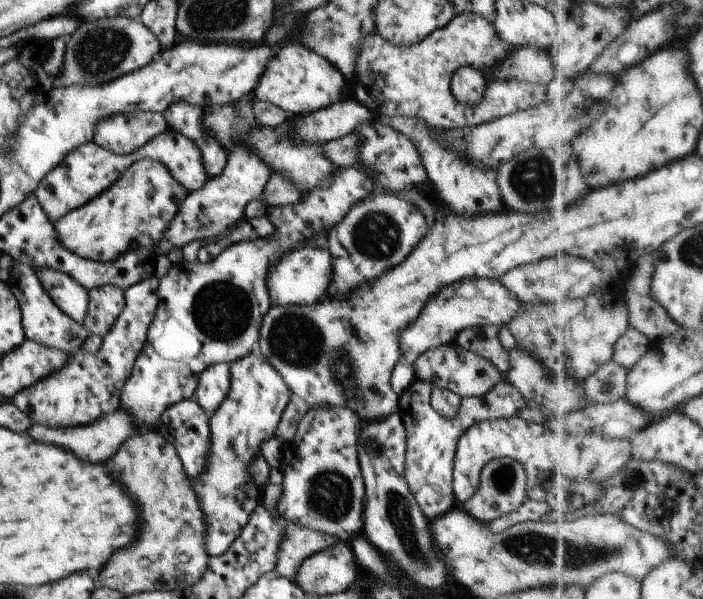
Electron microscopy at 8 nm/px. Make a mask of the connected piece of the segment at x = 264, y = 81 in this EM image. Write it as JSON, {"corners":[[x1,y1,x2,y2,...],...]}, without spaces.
{"corners":[[284,44,282,48,276,48,274,54,276,56,268,60,268,68,264,70,264,76,260,76,251,97,278,106,290,117,319,111,345,99,344,88,351,84,346,84,347,78,326,58,302,44]]}

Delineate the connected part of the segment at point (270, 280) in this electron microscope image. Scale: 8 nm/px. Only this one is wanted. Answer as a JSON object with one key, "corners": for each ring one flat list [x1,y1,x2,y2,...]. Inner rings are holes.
{"corners":[[327,241,320,248,303,245,284,254,268,272,266,284,272,305,296,306,311,305,328,293,328,284,332,280,332,256]]}

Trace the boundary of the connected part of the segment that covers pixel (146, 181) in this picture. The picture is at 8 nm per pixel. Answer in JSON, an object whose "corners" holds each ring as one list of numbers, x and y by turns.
{"corners":[[148,158,142,159,131,164,120,180,100,196,71,210,58,222,53,222,56,238,70,252,94,262,114,262,130,249,147,248,157,256,158,242,189,194,180,182,172,178,164,164]]}

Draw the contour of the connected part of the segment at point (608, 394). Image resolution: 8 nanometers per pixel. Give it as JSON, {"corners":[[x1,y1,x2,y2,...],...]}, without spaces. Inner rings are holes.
{"corners":[[616,361,603,366,596,374,585,381,586,393,590,403,612,404,628,396,629,370]]}

